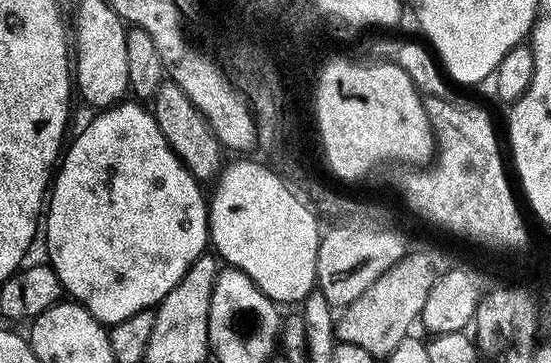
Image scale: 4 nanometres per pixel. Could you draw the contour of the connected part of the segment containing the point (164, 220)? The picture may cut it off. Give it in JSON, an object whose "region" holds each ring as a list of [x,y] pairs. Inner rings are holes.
{"region":[[[157,125],[148,130],[148,138],[152,140],[152,144],[156,146],[156,150],[142,150],[140,142],[138,142],[138,174],[126,172],[118,186],[114,188],[114,196],[116,202],[106,202],[106,204],[68,204],[68,202],[60,202],[56,200],[56,193],[51,191],[48,196],[48,211],[44,216],[44,240],[46,236],[46,248],[50,251],[48,264],[54,268],[59,280],[62,283],[65,291],[73,297],[77,303],[86,308],[95,320],[99,320],[104,326],[115,326],[120,323],[128,322],[134,315],[141,312],[149,312],[157,309],[166,296],[172,294],[176,290],[176,286],[180,286],[181,280],[188,274],[191,266],[207,255],[208,249],[211,247],[212,241],[210,238],[210,209],[208,207],[208,196],[202,193],[203,185],[198,181],[193,174],[184,166],[182,159],[172,150],[172,146],[168,142],[168,138],[164,138],[164,134]]]}

